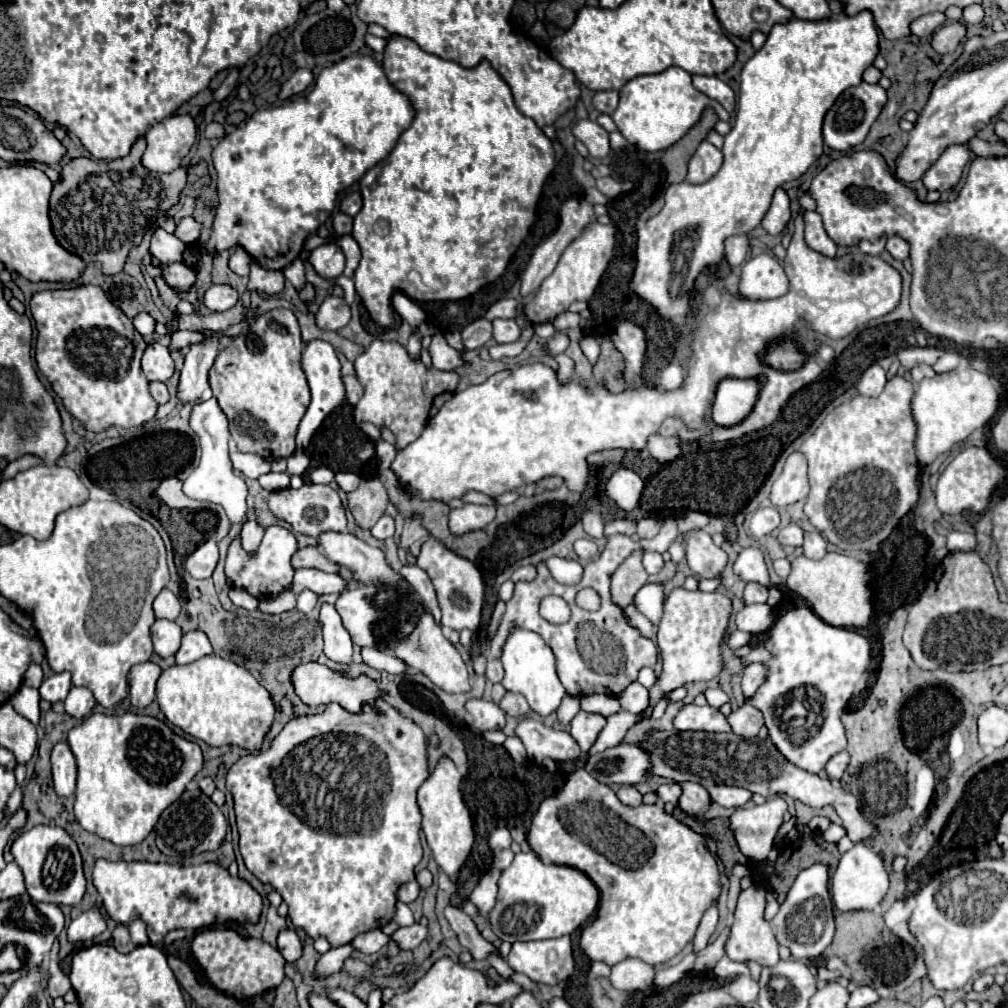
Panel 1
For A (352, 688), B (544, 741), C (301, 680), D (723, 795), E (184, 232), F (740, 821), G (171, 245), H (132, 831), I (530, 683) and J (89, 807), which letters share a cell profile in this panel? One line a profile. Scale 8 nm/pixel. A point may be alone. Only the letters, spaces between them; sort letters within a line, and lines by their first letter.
A C
B
D
E
F
G
H J
I

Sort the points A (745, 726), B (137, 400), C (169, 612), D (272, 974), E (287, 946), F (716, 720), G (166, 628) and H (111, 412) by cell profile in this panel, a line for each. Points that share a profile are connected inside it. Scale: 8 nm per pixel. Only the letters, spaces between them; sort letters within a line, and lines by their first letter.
A
B H
C
D
E
F
G

